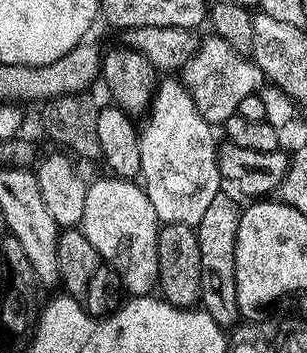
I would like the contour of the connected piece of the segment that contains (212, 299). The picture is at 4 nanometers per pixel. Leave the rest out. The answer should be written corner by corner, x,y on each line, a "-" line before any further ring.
222,192
211,200
203,220
195,227
199,240
199,260
201,261
201,301
200,305
220,326
232,328
239,322
239,300
235,300
235,236
239,232
242,207
232,193

